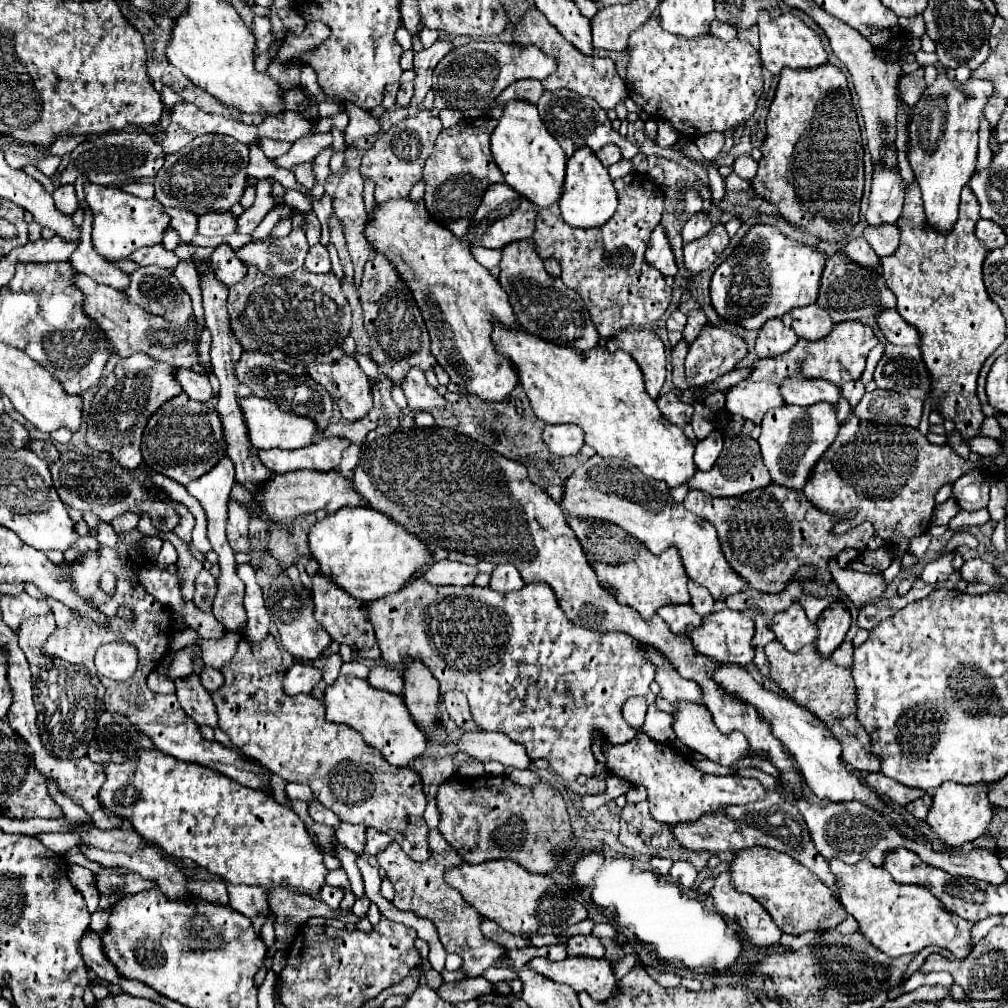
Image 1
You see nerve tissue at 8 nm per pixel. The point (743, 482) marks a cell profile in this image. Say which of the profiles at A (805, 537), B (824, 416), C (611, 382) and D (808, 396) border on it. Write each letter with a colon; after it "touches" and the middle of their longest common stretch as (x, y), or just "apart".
A: touches (728, 496)
B: touches (763, 462)
C: touches (692, 477)
D: apart

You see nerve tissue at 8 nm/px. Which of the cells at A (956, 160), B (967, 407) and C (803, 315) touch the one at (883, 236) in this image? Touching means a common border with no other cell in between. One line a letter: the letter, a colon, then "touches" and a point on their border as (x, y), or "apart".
A: apart
B: touches (898, 243)
C: apart

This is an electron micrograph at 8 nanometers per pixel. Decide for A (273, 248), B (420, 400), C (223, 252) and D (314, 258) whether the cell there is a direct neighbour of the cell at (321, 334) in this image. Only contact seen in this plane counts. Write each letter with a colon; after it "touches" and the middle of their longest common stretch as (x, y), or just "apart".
A: touches (270, 275)
B: apart
C: touches (242, 277)
D: touches (315, 272)

